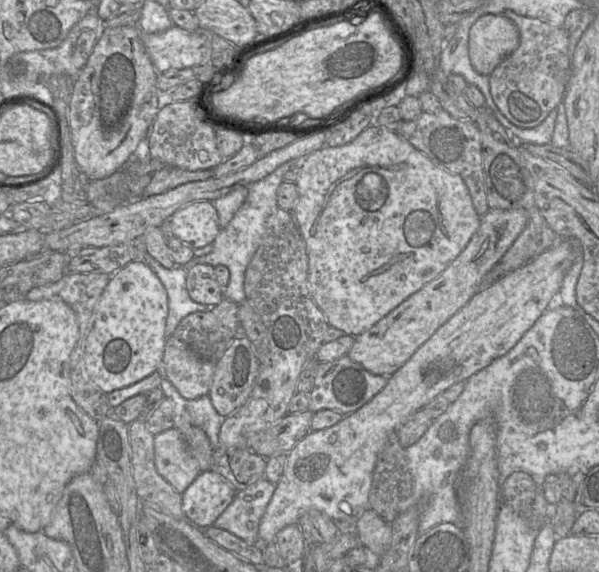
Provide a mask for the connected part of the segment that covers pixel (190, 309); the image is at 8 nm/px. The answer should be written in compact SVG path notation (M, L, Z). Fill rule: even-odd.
M145 250L147 265L157 275L164 286L168 298L168 316L166 319L166 339L173 335L176 327L187 315L194 312L205 312L214 306L193 301L186 288L187 270L181 266L167 269L151 257Z

